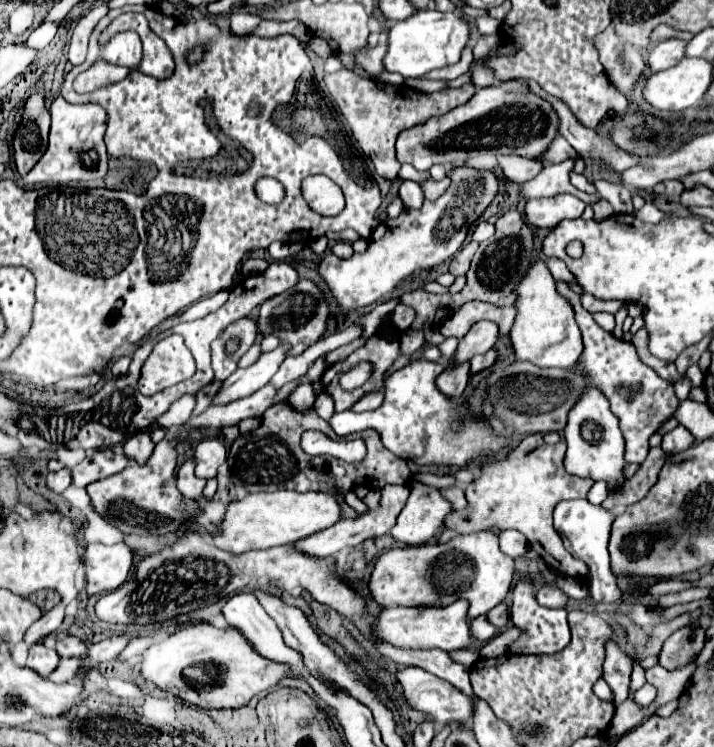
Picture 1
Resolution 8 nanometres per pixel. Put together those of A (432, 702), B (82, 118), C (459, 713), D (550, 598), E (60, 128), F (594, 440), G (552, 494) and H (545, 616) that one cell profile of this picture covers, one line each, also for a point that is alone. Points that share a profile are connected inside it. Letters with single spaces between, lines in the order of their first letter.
A C
B E
D
F
G
H

